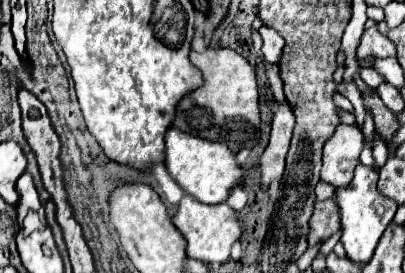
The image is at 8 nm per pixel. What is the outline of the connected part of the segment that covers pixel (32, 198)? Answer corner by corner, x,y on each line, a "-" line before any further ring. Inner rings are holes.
24,173
18,179
18,193
20,193
20,203
18,203
18,221
20,223
24,221
28,211
36,211
36,213
40,213
42,219
46,219
44,217
44,205
40,203
40,197
38,197
38,191
34,187
30,173

